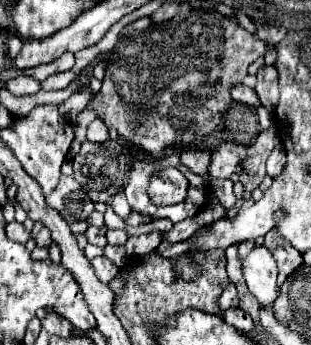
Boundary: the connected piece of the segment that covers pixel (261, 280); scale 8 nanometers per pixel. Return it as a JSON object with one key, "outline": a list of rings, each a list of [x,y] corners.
{"outline":[[[257,246],[243,260],[243,276],[249,292],[259,300],[261,306],[273,306],[279,296],[277,286],[277,262],[265,246]]]}

